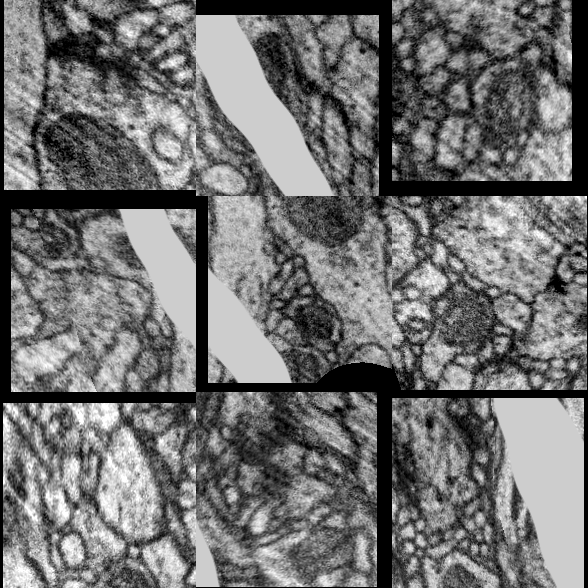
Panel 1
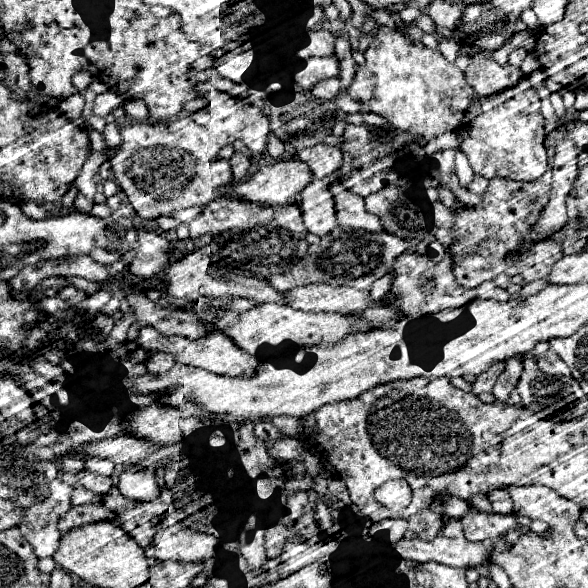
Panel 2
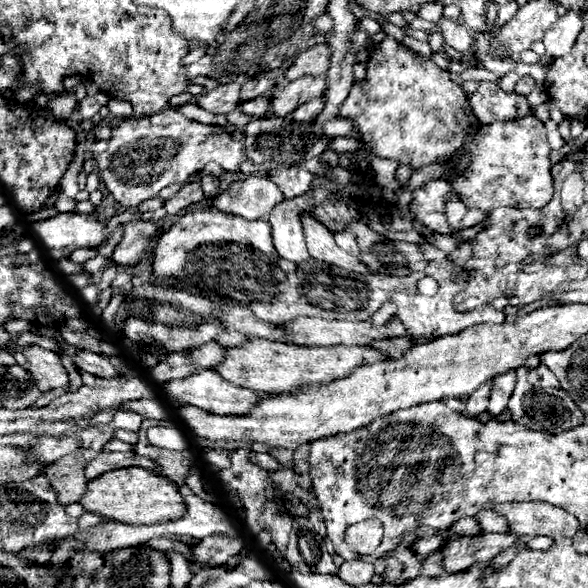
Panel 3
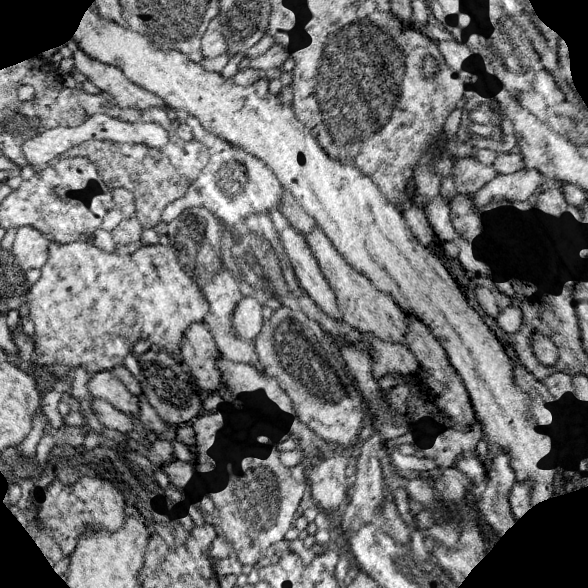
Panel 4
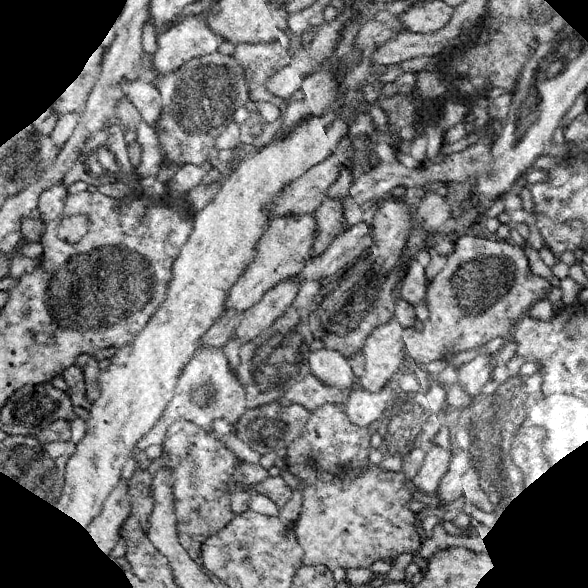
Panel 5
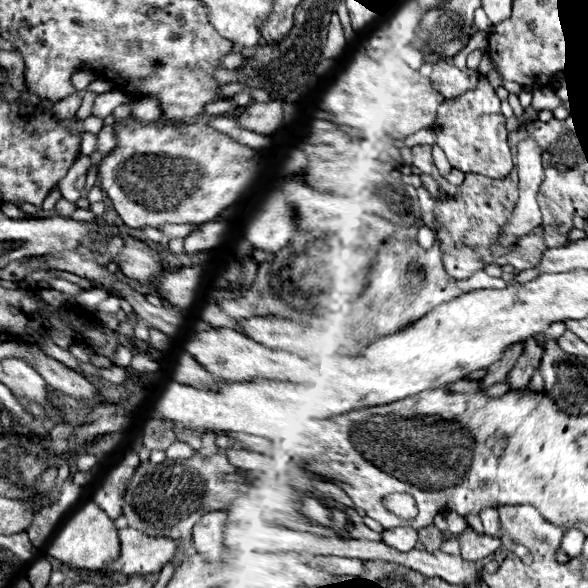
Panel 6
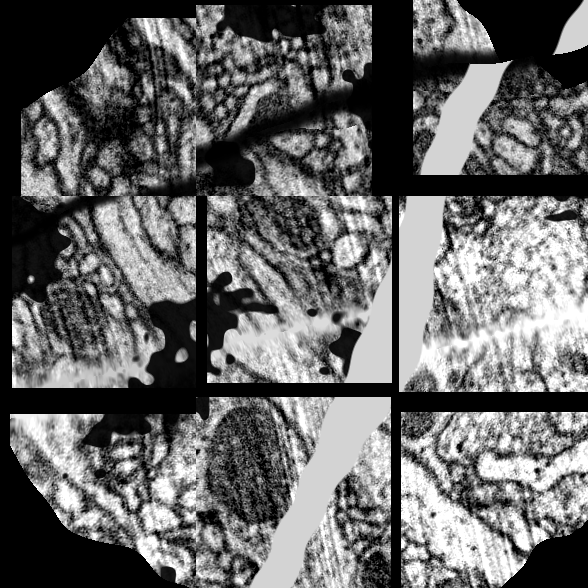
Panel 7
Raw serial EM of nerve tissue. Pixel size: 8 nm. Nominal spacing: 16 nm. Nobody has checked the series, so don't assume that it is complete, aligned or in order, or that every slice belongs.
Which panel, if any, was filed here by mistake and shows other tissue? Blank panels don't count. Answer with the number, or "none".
none

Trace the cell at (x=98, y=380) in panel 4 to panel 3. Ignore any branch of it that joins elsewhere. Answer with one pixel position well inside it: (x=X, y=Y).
(x=288, y=96)

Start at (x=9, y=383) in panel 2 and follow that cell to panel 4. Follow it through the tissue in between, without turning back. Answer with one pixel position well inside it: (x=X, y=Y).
(x=521, y=506)

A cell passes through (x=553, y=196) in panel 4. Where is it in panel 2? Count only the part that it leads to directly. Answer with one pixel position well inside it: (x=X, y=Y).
(x=173, y=541)

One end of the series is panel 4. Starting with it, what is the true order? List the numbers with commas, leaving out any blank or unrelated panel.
4, 7, 1, 5, 6, 2, 3

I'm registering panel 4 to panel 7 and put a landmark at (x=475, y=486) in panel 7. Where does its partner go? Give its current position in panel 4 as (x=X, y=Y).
(x=163, y=121)

